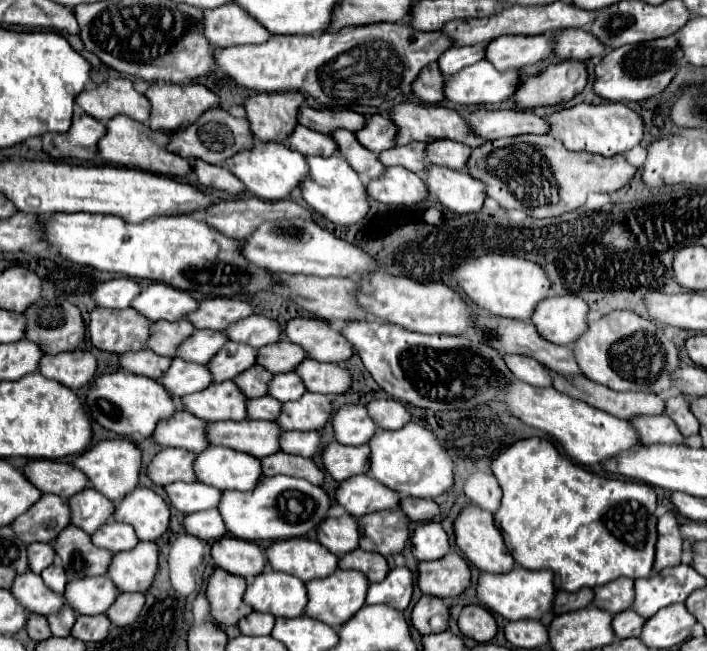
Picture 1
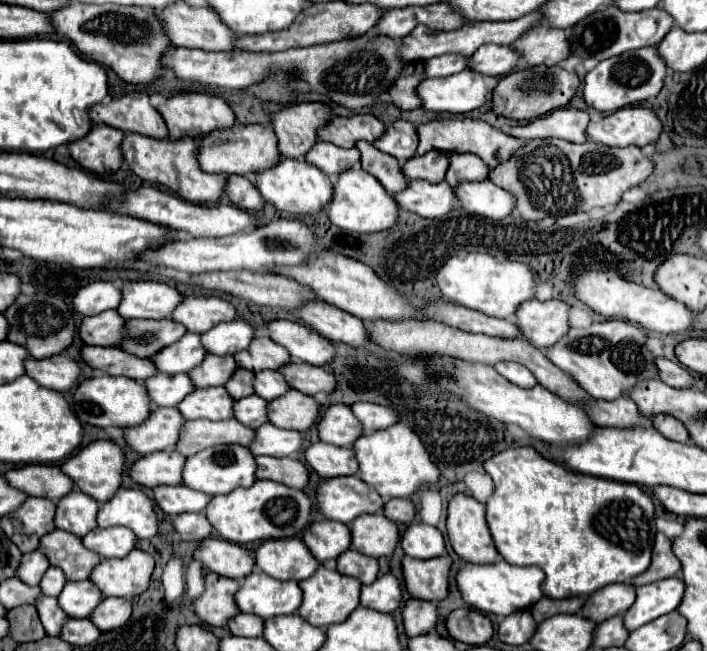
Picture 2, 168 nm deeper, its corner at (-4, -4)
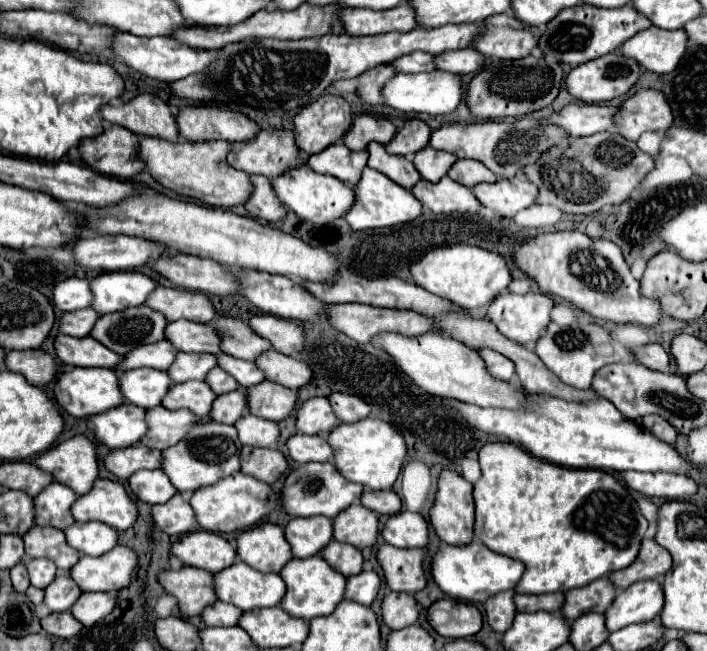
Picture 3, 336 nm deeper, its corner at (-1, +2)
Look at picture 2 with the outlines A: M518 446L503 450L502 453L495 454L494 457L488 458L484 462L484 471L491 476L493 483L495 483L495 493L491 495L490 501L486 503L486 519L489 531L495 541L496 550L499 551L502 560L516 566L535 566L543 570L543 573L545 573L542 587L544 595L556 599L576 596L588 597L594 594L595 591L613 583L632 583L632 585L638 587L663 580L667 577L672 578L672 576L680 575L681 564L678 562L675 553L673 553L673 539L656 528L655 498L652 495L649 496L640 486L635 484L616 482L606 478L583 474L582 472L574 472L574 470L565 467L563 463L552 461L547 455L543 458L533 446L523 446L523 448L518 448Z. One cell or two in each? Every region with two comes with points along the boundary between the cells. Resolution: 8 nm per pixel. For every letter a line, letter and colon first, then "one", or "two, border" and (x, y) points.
A: two, border (658, 531), (654, 538), (650, 563), (632, 582)

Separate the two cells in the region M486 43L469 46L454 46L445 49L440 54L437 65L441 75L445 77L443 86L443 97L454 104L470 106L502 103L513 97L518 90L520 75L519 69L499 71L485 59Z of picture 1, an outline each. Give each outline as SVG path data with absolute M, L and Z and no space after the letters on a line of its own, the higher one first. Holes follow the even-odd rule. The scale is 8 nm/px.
M480 43L461 47L452 45L445 49L437 60L441 75L445 78L453 76L466 66L482 61L485 59L485 47L486 43Z
M483 59L445 78L443 97L463 106L502 103L518 90L521 79L519 71L499 71L491 62Z

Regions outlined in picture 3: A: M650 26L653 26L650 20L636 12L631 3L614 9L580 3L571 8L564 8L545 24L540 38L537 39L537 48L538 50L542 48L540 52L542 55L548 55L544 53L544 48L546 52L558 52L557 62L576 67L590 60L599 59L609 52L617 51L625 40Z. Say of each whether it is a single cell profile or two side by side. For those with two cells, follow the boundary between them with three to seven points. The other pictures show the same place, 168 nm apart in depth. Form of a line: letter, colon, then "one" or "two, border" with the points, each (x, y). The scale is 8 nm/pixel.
A: one

